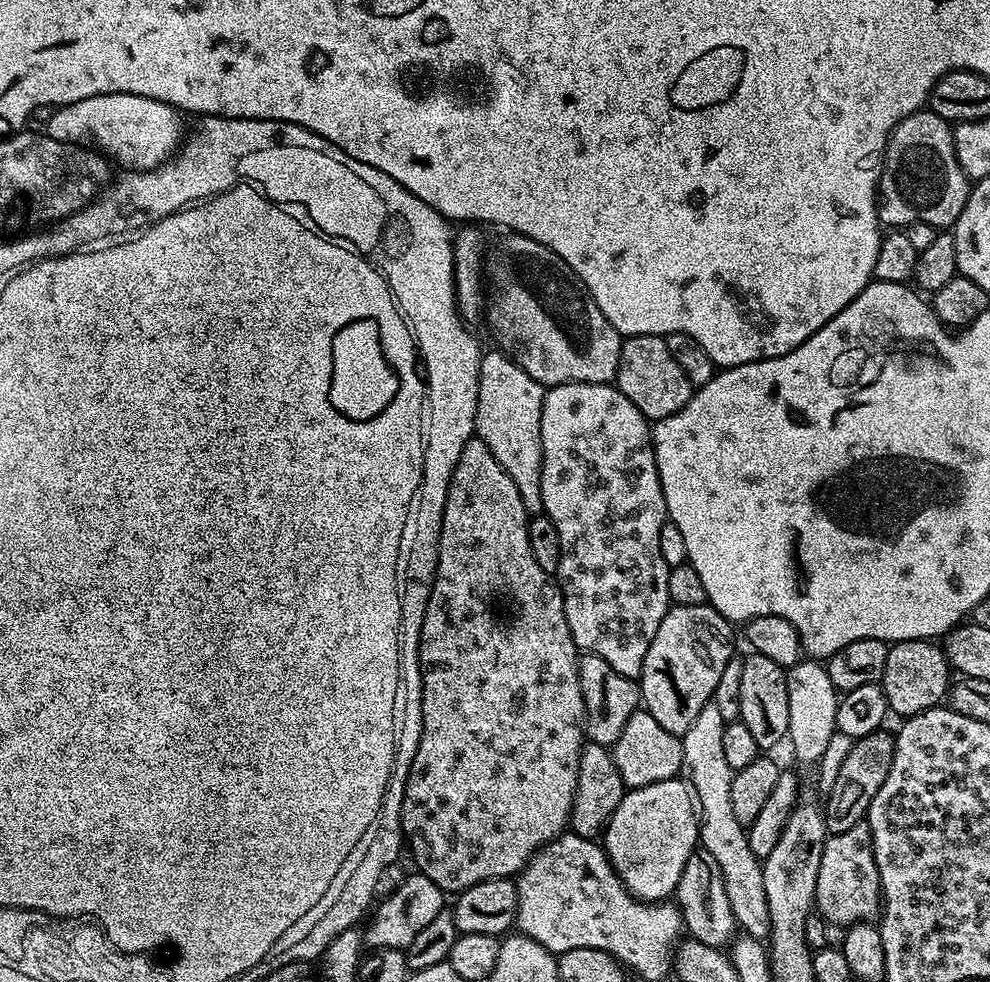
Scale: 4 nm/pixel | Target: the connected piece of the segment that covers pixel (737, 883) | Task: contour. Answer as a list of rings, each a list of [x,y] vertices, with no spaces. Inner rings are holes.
[[[709,702],[698,710],[698,718],[690,722],[690,730],[686,730],[681,739],[682,746],[682,776],[689,788],[698,813],[700,825],[699,847],[704,848],[718,862],[718,870],[722,870],[722,882],[726,886],[726,896],[730,898],[730,910],[734,914],[739,929],[752,936],[755,940],[763,941],[772,931],[770,926],[770,906],[766,906],[766,882],[764,881],[764,866],[761,857],[750,850],[748,833],[745,825],[734,818],[734,806],[730,806],[730,782],[733,769],[730,762],[726,762],[726,754],[722,747],[722,730],[726,721],[715,702]]]

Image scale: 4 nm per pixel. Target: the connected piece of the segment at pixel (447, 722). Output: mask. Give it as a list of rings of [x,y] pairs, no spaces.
[[[478,438],[466,442],[458,466],[454,466],[454,478],[450,478],[450,494],[446,494],[446,510],[442,514],[442,534],[436,581],[432,583],[430,602],[426,606],[426,618],[422,622],[420,639],[420,673],[422,674],[422,738],[417,754],[410,766],[404,801],[400,811],[400,830],[404,833],[407,847],[412,847],[419,875],[430,878],[446,894],[465,892],[478,882],[494,878],[515,877],[523,872],[528,861],[569,827],[572,803],[578,782],[580,749],[586,743],[584,731],[584,699],[578,678],[580,656],[574,638],[570,634],[570,622],[566,620],[564,599],[559,583],[534,558],[530,550],[528,521],[530,514],[523,506],[522,497],[513,479],[498,464],[498,458],[490,454],[490,446]]]

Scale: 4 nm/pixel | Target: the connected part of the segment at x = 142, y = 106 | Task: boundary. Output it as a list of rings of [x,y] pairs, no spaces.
[[[98,94],[94,98],[82,98],[82,102],[61,104],[53,112],[56,113],[48,120],[47,136],[58,142],[81,146],[89,143],[89,136],[93,140],[91,143],[105,157],[113,156],[124,170],[150,172],[159,168],[176,154],[186,136],[177,109],[154,98],[134,94]]]

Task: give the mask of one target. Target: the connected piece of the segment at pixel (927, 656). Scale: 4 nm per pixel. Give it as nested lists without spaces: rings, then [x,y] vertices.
[[[897,640],[889,647],[886,654],[886,670],[882,687],[886,694],[889,713],[900,715],[900,718],[916,716],[920,712],[925,712],[937,707],[947,697],[950,687],[950,665],[944,656],[944,649],[939,643],[932,640]]]

